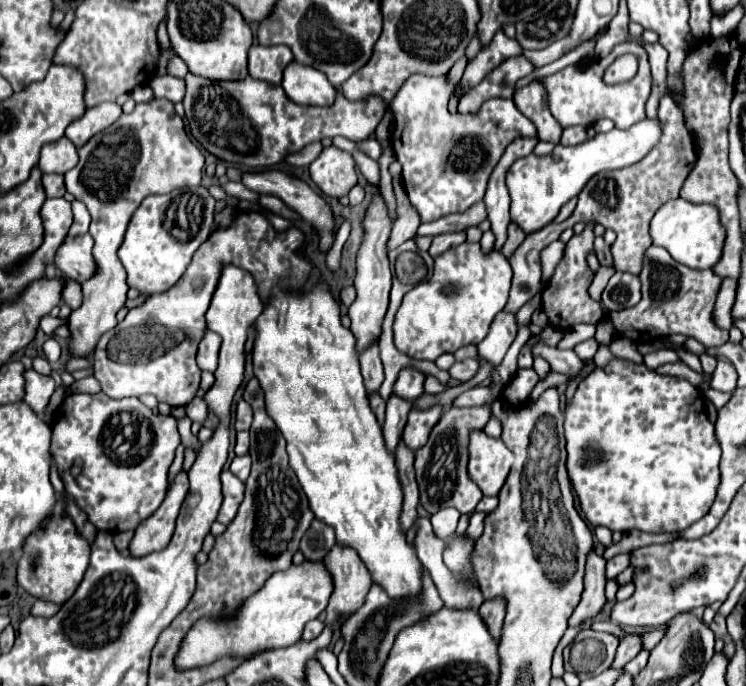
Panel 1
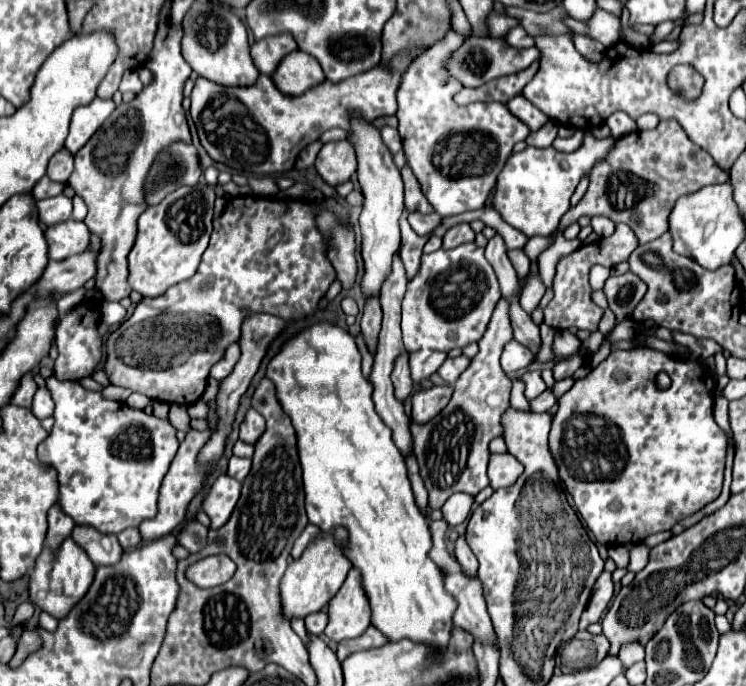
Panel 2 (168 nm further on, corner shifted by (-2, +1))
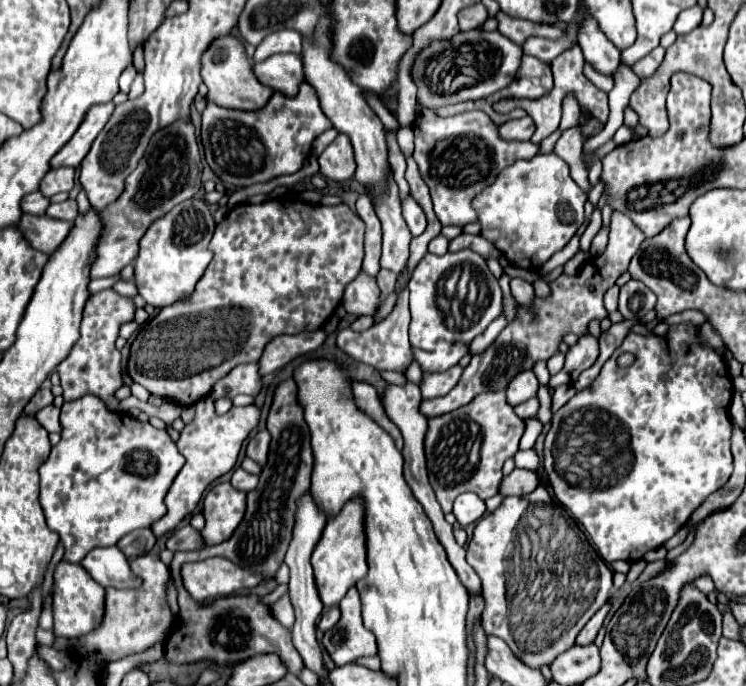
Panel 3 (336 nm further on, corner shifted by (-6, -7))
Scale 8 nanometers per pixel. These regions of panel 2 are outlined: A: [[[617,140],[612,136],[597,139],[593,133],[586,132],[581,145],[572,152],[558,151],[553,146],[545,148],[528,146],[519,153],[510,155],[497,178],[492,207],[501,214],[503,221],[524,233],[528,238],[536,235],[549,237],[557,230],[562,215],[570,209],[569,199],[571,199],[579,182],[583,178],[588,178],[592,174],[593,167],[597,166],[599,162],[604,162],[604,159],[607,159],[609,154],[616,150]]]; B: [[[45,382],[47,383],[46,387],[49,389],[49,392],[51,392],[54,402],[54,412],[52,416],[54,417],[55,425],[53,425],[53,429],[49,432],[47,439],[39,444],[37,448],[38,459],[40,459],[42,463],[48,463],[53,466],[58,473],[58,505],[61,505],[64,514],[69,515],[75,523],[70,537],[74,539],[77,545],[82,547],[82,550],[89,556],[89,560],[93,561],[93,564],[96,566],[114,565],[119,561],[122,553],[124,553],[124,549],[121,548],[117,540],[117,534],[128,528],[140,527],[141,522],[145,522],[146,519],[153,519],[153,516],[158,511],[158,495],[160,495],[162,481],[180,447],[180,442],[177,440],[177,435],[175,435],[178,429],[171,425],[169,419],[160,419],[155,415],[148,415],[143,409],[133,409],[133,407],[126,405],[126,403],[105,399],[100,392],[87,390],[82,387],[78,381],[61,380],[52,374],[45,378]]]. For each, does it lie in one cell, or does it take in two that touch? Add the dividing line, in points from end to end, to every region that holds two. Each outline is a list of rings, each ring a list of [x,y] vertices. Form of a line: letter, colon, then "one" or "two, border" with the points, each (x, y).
A: one
B: two, border (75, 524), (89, 524), (100, 532), (113, 533), (116, 536)

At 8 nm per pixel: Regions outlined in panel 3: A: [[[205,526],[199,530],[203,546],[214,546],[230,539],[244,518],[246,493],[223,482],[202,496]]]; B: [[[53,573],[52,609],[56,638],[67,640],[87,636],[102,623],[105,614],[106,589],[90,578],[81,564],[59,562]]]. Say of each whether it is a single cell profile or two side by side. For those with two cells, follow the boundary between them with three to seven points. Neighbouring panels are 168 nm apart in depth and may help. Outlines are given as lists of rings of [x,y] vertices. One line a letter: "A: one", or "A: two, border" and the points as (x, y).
A: one
B: one

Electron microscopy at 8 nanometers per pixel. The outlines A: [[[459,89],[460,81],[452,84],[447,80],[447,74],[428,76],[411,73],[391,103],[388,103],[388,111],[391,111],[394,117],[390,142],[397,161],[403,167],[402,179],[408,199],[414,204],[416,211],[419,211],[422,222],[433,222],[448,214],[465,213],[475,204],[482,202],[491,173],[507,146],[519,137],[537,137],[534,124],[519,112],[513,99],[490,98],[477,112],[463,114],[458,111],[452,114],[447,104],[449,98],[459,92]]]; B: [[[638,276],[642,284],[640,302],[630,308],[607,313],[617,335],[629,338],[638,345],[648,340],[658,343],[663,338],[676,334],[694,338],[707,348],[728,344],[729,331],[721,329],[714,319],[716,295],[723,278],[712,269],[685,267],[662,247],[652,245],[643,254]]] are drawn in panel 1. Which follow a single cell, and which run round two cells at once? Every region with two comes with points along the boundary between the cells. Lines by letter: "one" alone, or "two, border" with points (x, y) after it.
A: one
B: one

